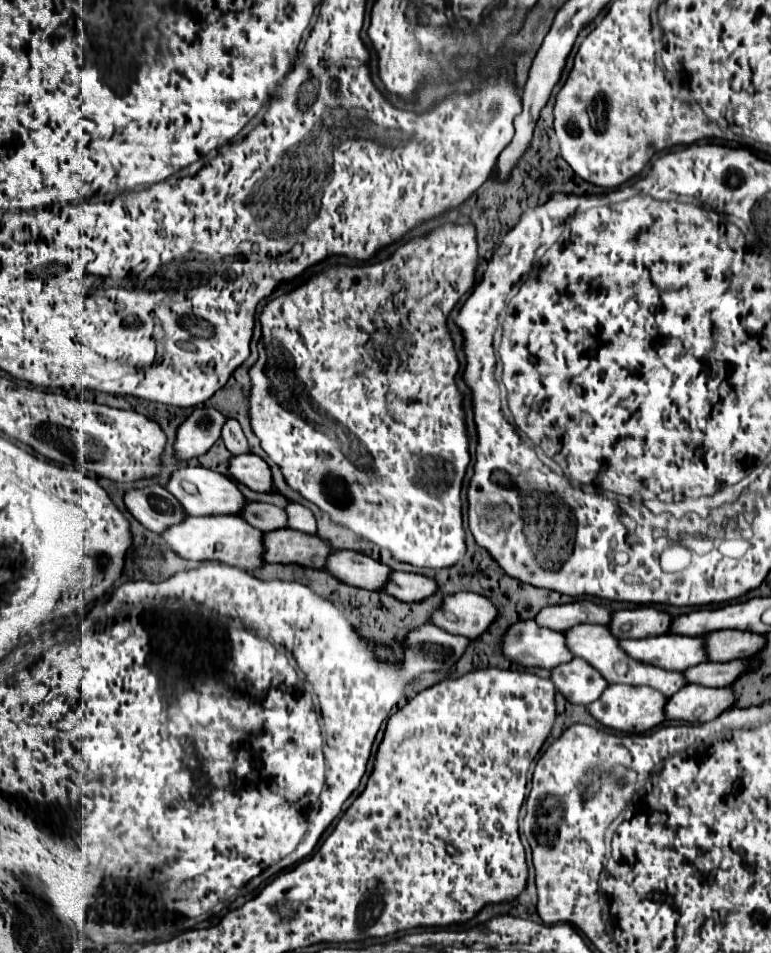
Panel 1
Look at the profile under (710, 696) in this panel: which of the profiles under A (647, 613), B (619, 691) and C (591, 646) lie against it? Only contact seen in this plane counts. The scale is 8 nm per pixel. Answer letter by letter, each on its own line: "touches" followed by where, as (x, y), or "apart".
A: apart
B: touches (663, 709)
C: touches (677, 690)

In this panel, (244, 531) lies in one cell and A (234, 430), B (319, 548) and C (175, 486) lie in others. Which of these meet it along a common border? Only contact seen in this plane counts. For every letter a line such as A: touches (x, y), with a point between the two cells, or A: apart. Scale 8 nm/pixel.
A: apart
B: touches (263, 547)
C: touches (212, 514)

